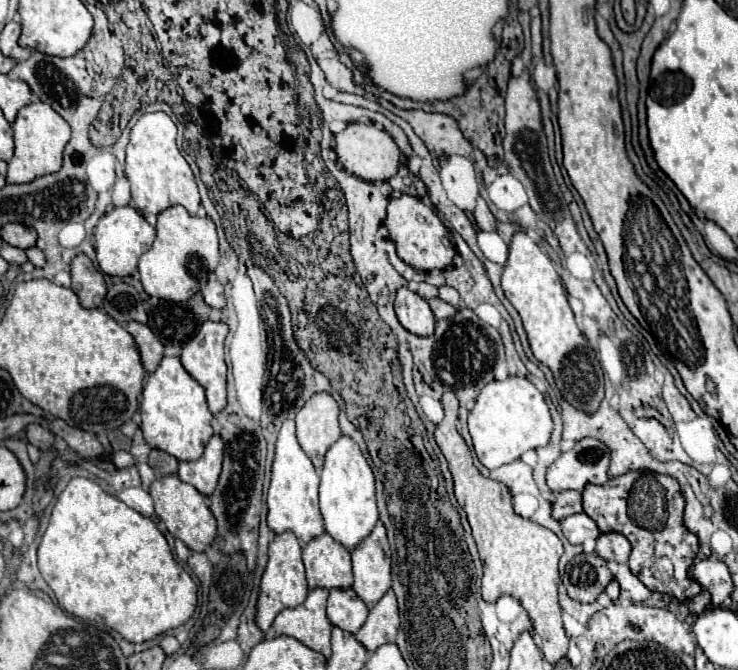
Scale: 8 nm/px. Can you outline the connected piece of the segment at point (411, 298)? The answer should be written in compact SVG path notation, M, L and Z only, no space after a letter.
M406 286L396 294L396 316L400 324L416 336L432 336L436 318L424 298L410 292Z

